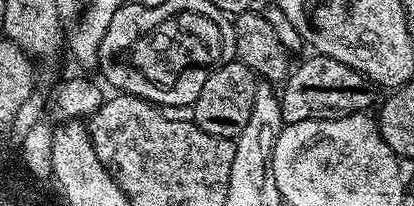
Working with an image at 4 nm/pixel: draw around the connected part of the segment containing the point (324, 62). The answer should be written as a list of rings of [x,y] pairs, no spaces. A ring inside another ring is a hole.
[[[317,53],[309,56],[302,64],[295,66],[284,80],[280,91],[282,117],[287,124],[309,119],[333,119],[339,115],[362,113],[373,101],[374,95],[370,80],[356,69],[344,65],[327,55]],[[286,87],[286,88],[285,88]]]

